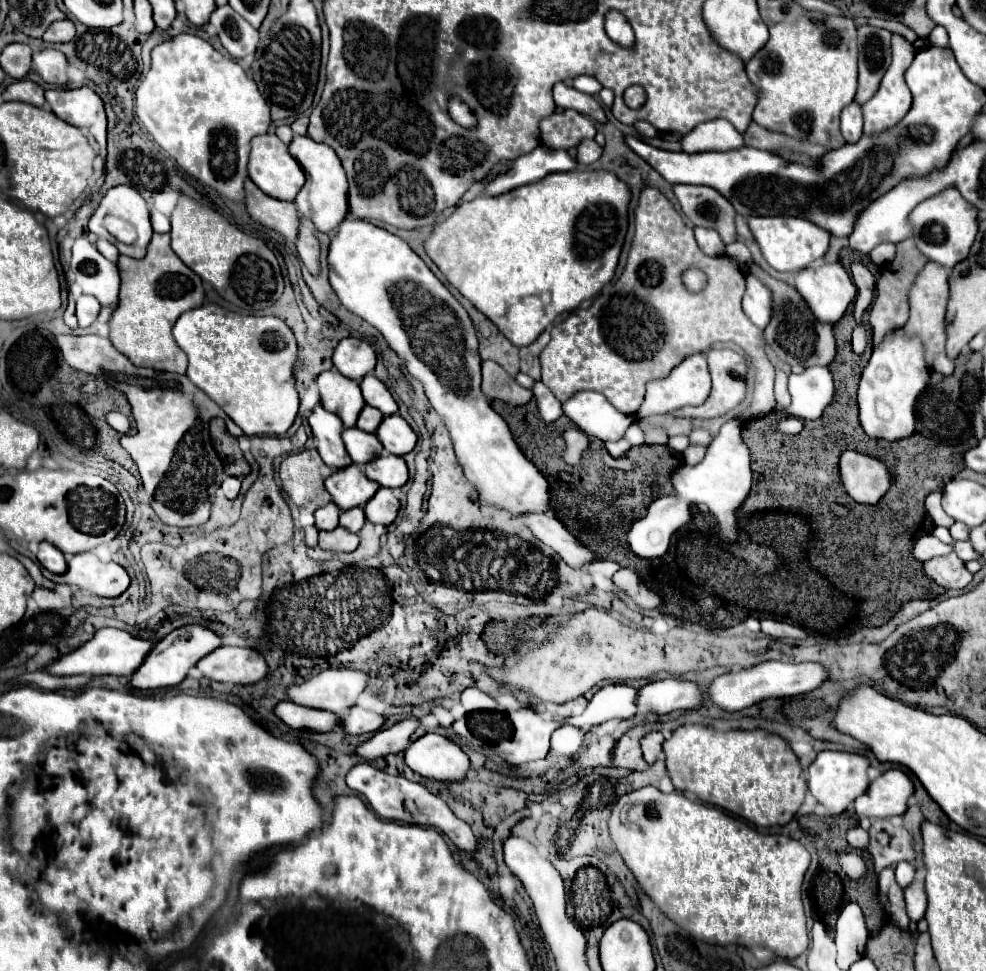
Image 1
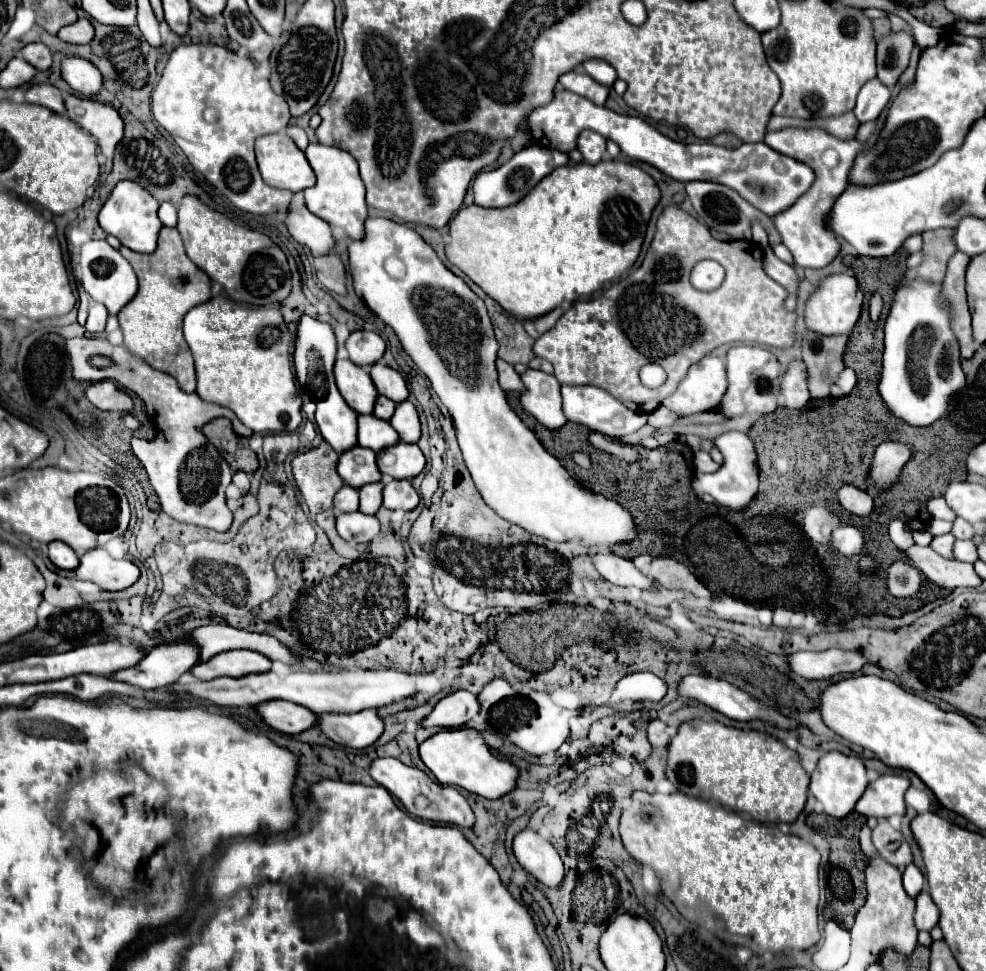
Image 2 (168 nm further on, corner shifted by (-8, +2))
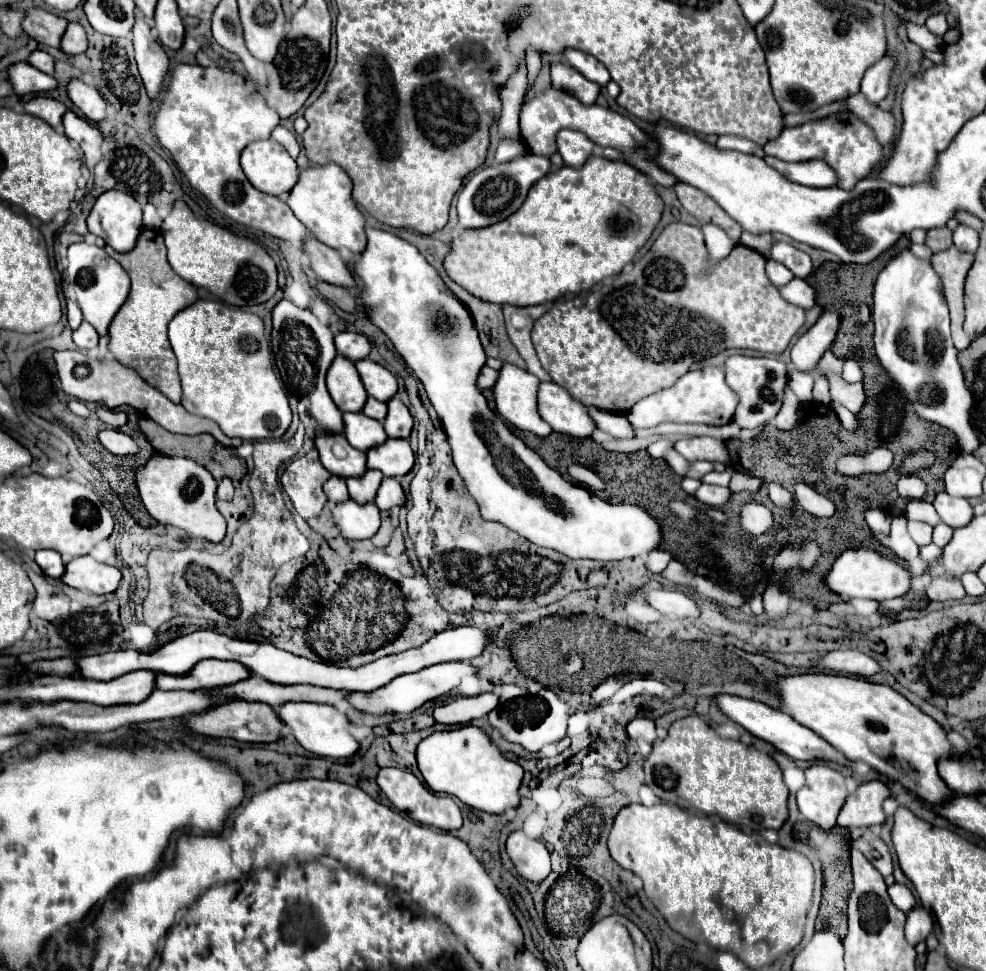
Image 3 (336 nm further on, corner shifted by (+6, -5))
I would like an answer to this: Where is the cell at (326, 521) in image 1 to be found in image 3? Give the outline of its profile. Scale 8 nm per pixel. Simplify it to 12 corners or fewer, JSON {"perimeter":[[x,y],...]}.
{"perimeter":[[330,476],[324,484],[330,504],[350,498],[346,480]]}

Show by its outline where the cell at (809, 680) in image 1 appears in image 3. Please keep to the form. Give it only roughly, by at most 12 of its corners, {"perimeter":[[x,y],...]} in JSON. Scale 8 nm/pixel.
{"perimeter":[[860,650],[828,652],[820,664],[848,676],[874,676],[882,666]]}

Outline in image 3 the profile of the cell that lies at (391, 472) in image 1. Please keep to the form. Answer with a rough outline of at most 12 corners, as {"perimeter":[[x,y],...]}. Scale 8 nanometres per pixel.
{"perimeter":[[388,438],[368,452],[368,468],[404,476],[414,466],[410,440]]}

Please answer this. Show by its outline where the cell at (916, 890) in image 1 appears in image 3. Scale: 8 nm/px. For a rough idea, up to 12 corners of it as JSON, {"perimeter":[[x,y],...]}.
{"perimeter":[[922,906],[908,912],[906,940],[916,946],[934,928]]}

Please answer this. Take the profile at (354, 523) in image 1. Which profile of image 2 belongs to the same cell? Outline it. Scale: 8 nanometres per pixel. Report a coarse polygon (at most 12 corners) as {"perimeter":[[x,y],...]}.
{"perimeter":[[382,483],[360,489],[360,513],[376,515],[382,505]]}

